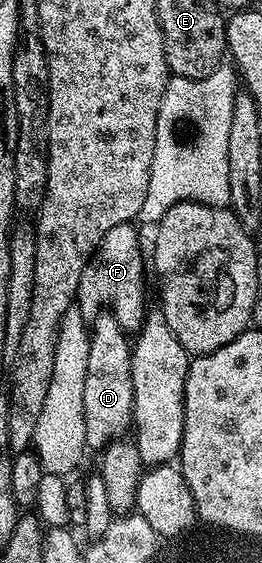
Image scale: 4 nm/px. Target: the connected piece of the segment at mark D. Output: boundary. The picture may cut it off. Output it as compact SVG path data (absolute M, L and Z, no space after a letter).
M109 313L96 315L89 331L89 369L85 369L85 437L88 448L102 449L116 439L124 438L135 422L131 343L128 332Z

